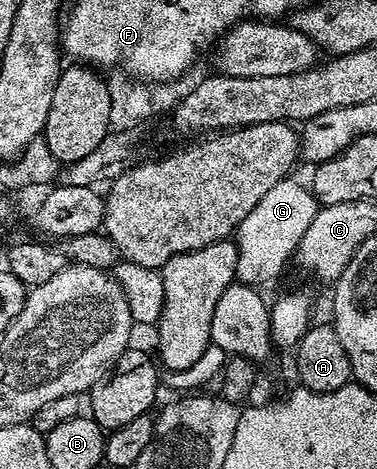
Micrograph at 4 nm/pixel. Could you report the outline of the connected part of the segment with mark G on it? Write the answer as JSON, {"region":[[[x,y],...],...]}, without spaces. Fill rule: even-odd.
{"region":[[[289,176],[272,186],[263,198],[252,208],[235,232],[237,250],[237,281],[250,287],[276,279],[282,272],[287,260],[295,255],[304,232],[314,220],[320,205],[313,191]]]}

